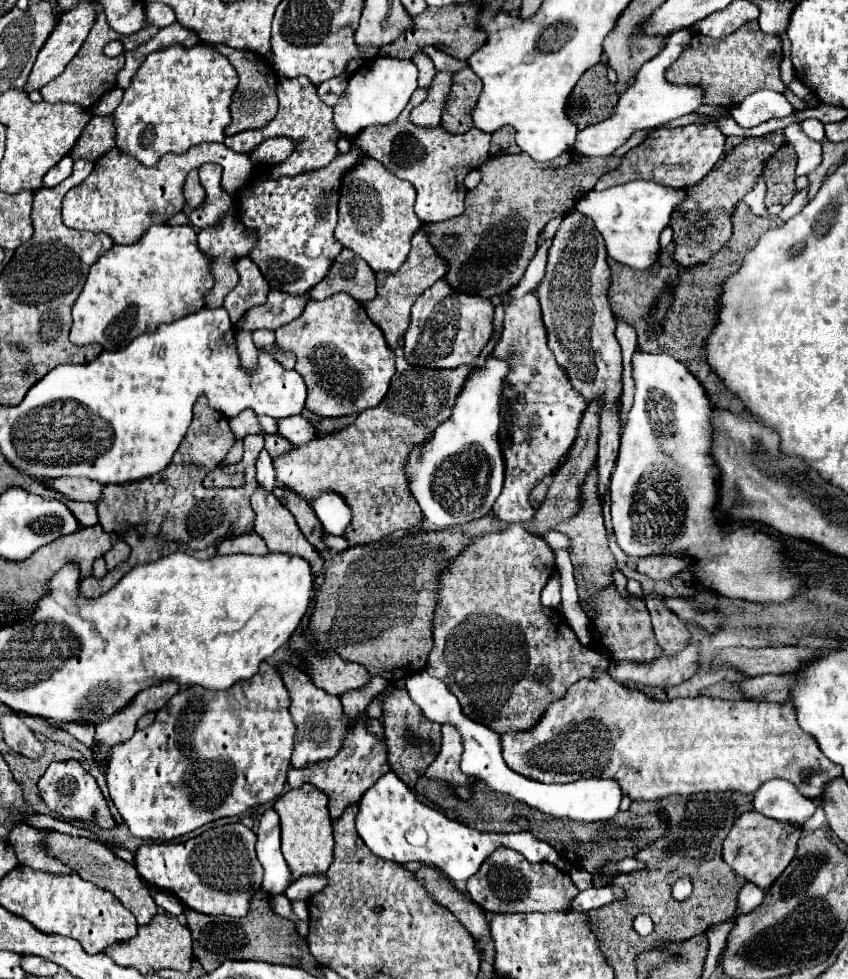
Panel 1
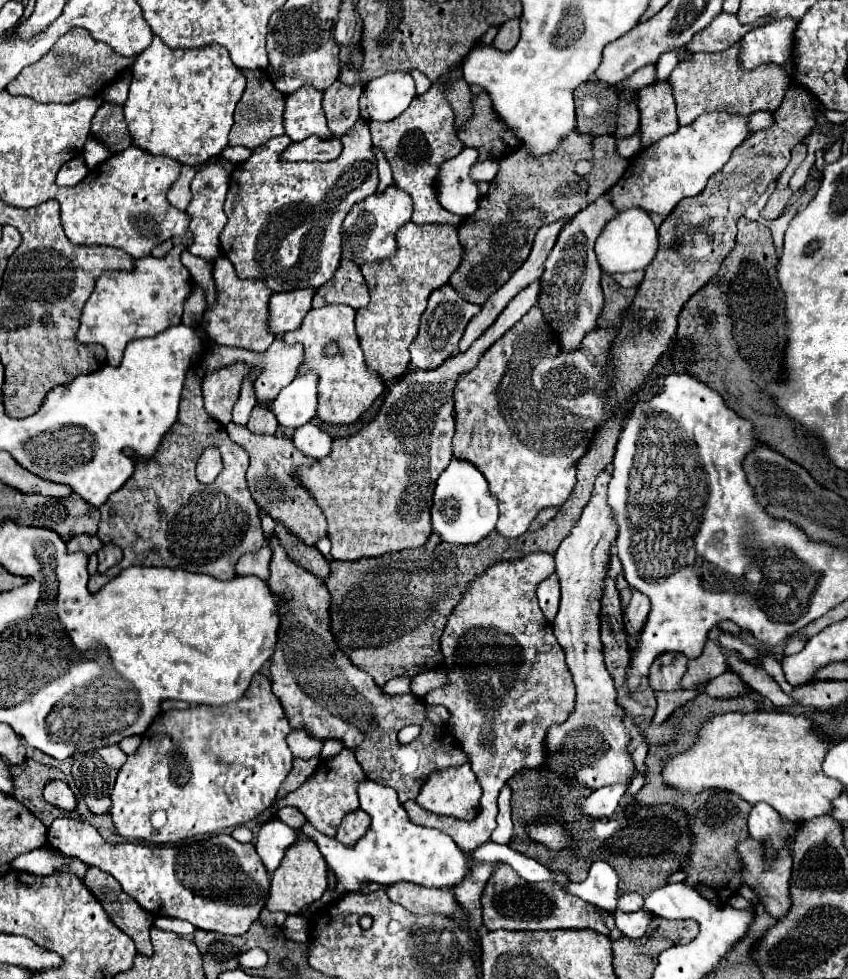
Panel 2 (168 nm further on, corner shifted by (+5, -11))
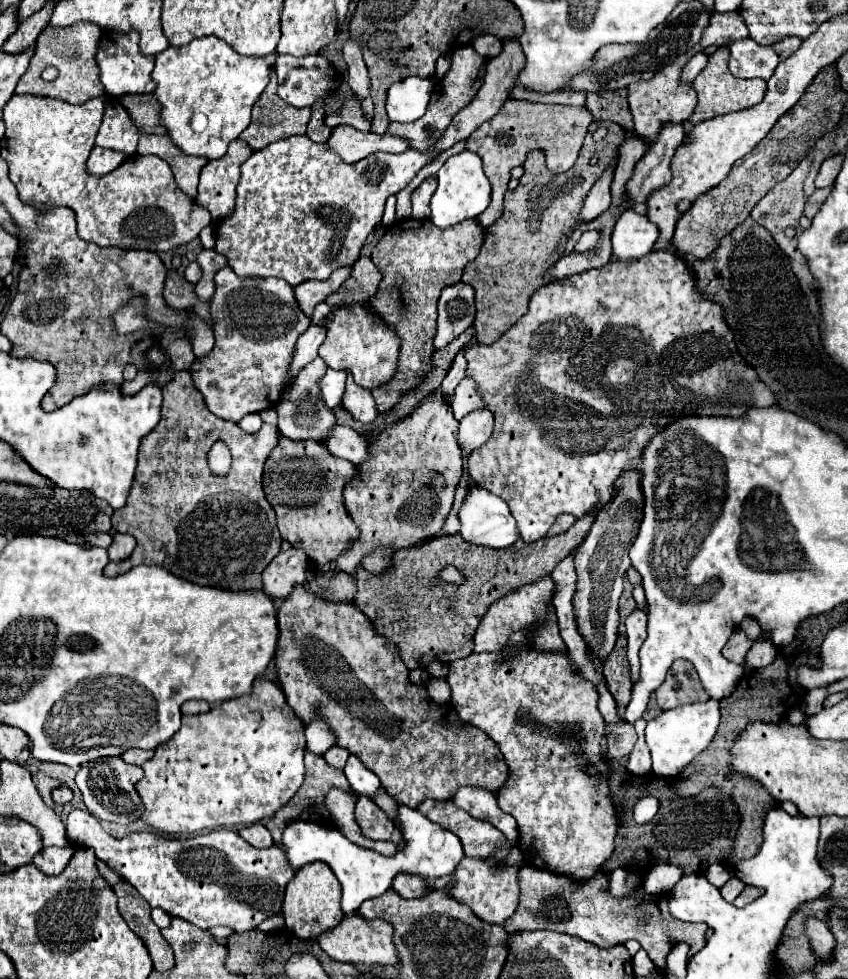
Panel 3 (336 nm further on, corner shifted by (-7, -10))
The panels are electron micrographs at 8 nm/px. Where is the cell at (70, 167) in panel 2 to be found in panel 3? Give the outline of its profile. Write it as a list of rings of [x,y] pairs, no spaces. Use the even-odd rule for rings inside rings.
[[[94,147],[88,159],[88,171],[92,175],[106,175],[110,171],[114,171],[122,161],[124,161],[124,153],[116,153],[112,149],[100,149]]]

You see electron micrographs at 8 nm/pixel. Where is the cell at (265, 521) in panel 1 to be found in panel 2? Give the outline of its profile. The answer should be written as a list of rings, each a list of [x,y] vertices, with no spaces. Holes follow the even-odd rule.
[[[276,534],[268,538],[268,548],[272,550],[268,584],[272,592],[286,600],[270,674],[272,690],[286,710],[290,726],[304,728],[322,740],[340,738],[346,746],[356,748],[356,758],[366,776],[376,784],[394,788],[400,804],[416,800],[430,772],[468,762],[460,744],[454,742],[450,728],[432,726],[424,716],[422,702],[414,694],[388,696],[372,678],[354,668],[346,656],[336,656],[340,650],[328,630],[330,594],[324,580],[296,566],[280,546]],[[410,724],[420,724],[424,730],[410,744],[400,744],[396,734]]]

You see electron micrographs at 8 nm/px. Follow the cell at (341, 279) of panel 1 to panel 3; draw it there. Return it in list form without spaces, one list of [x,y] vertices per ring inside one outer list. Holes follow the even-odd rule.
[[[360,257],[352,265],[352,275],[342,283],[338,291],[326,297],[326,303],[330,307],[340,307],[340,305],[350,305],[356,301],[368,301],[374,297],[378,291],[382,277],[376,265],[372,263],[370,257]]]

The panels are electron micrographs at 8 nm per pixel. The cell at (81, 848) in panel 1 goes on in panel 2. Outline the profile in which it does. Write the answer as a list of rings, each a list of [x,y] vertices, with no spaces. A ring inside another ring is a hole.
[[[88,866],[84,884],[104,906],[110,920],[134,940],[138,952],[152,954],[150,928],[154,916],[148,914],[144,908],[140,908],[132,896],[128,896],[122,890],[122,886],[112,878],[112,874],[104,874],[104,870],[96,866],[94,868]]]

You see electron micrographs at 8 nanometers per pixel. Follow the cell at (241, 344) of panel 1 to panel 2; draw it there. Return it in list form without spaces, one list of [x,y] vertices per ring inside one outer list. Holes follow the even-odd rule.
[[[244,382],[244,390],[240,390],[240,398],[238,398],[236,406],[234,406],[232,422],[236,422],[236,424],[246,424],[254,406],[256,406],[254,382]]]

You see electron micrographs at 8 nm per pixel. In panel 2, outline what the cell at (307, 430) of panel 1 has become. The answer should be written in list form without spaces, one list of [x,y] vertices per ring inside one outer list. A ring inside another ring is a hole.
[[[304,424],[296,428],[292,434],[292,442],[300,452],[304,452],[310,458],[324,458],[332,446],[332,438],[314,424]]]

